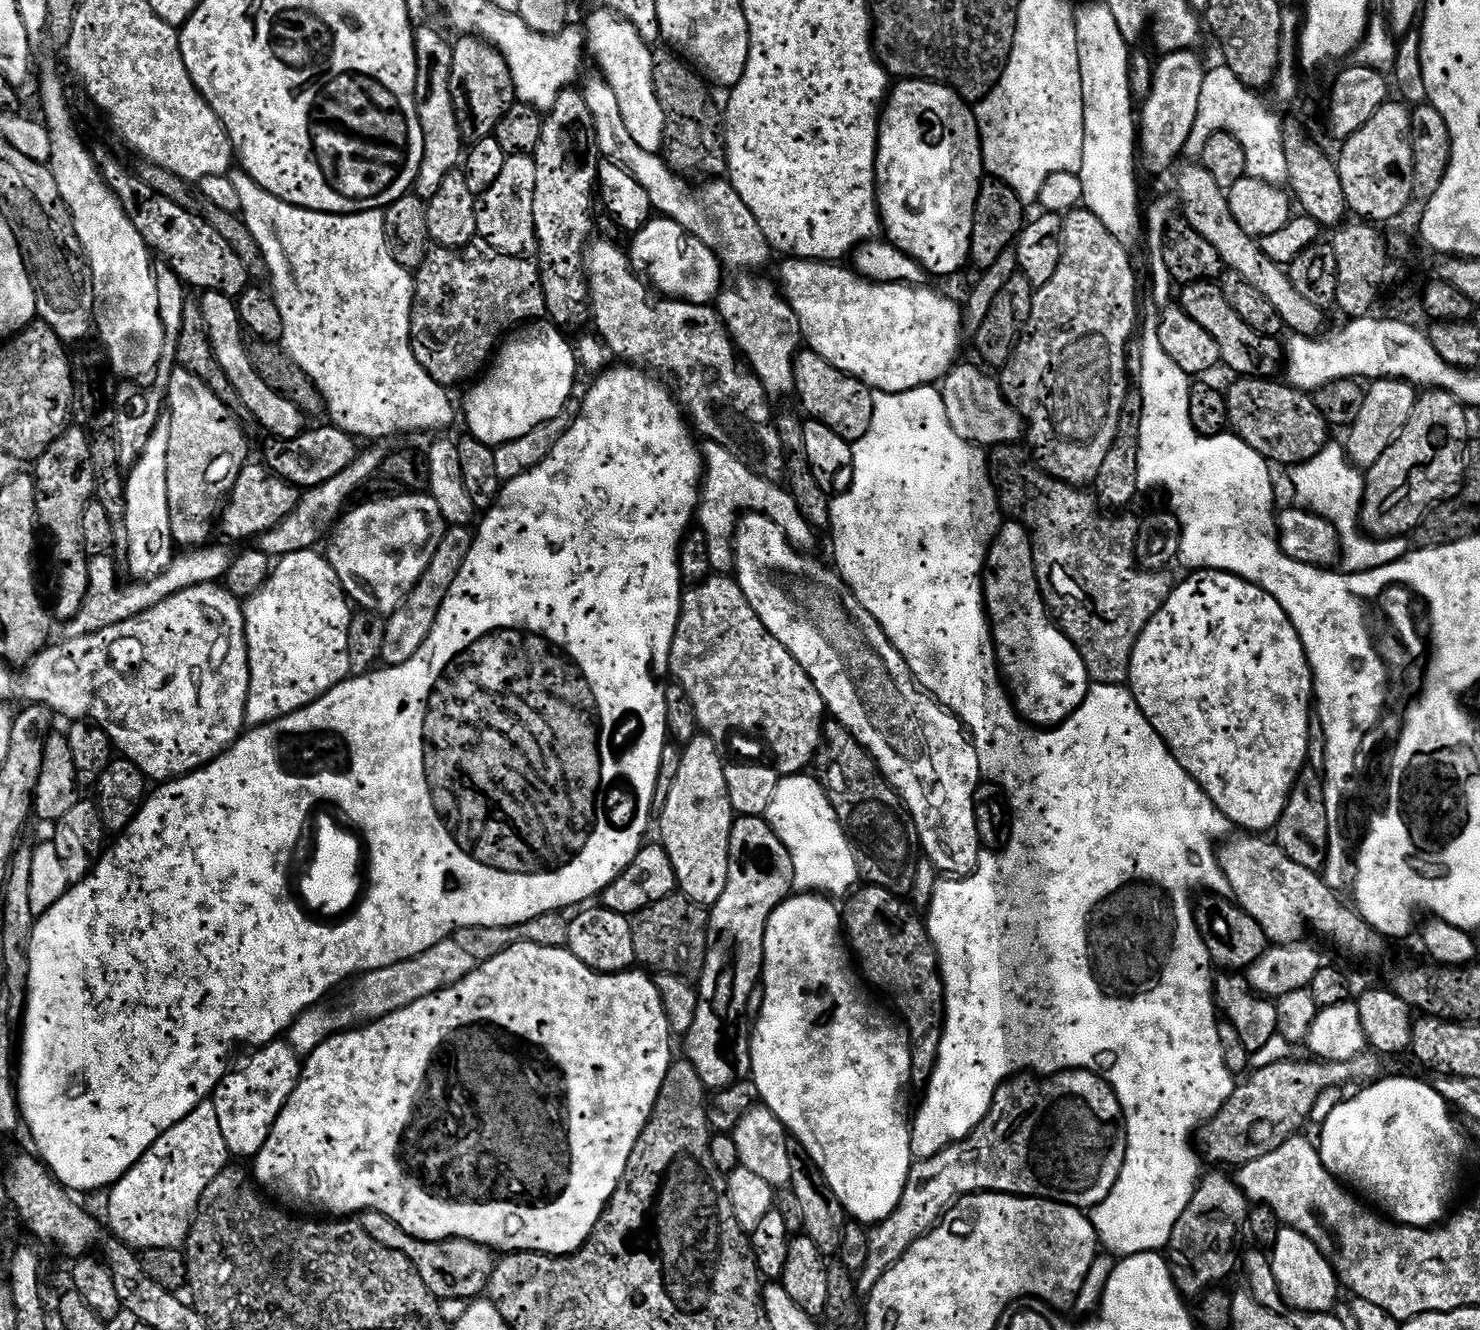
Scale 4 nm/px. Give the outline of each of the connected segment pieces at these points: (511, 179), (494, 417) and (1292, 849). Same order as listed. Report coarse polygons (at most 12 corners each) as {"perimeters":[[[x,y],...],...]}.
{"perimeters":[[[510,156],[476,201],[477,237],[535,257],[532,156]],[[551,321],[519,327],[462,416],[497,448],[561,413],[575,349]],[[1308,766],[1290,790],[1275,843],[1320,872],[1328,857],[1324,777]]]}

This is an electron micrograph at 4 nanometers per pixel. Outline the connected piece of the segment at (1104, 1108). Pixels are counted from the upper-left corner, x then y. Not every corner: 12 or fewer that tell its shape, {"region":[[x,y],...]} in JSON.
{"region":[[1093,1072],[1005,1080],[868,1228],[857,1293],[973,1192],[1091,1210],[1126,1162]]}

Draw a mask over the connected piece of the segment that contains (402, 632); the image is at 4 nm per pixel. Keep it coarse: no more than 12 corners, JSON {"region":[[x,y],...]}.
{"region":[[447,529],[386,620],[381,661],[410,662],[430,638],[473,533]]}

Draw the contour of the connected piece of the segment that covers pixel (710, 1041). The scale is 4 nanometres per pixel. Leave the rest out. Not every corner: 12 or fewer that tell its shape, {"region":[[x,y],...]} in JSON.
{"region":[[736,816],[686,1058],[705,1089],[752,1075],[744,1015],[794,862]]}

